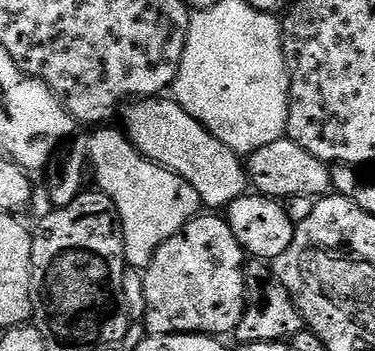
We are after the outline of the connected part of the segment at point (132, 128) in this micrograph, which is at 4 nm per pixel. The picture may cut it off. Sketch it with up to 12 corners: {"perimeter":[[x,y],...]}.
{"perimeter":[[168,96],[132,100],[123,129],[208,208],[249,189],[241,155]]}

